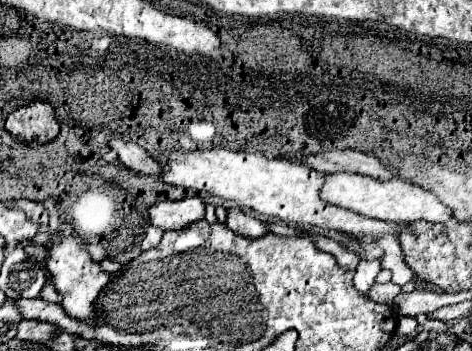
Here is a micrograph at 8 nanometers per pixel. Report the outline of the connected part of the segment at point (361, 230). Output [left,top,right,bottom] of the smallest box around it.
[159,148,399,238]

